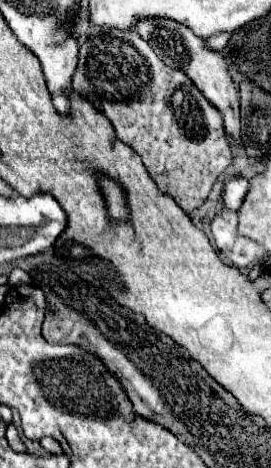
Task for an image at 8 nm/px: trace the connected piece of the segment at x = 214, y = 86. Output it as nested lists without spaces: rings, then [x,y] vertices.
[[[153,18],[153,22],[137,22],[137,32],[149,42],[149,46],[167,66],[175,66],[183,70],[195,82],[195,86],[207,96],[207,100],[223,114],[225,130],[235,140],[239,140],[241,138],[239,134],[239,90],[231,74],[227,72],[225,58],[219,52],[207,48],[207,40],[197,38],[187,26],[181,26],[179,22],[173,22],[167,18]]]

